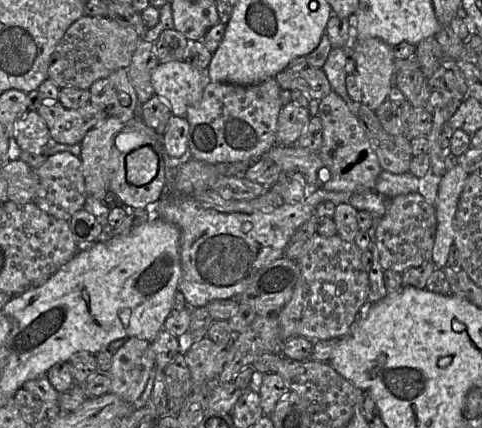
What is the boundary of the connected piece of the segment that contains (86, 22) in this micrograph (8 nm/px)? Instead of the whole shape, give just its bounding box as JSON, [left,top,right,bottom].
[48,16,142,89]

